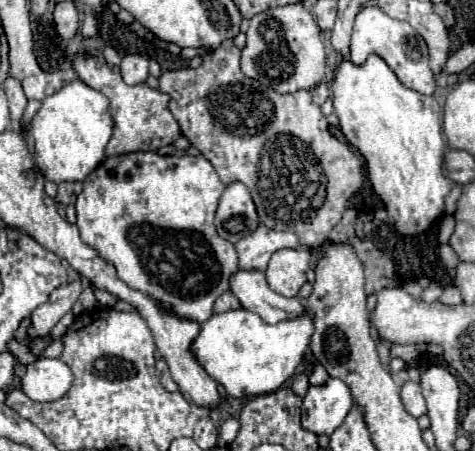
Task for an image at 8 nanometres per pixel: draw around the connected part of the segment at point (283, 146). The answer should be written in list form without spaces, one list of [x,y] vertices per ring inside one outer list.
[[[223,42],[223,46],[219,46],[219,50],[211,50],[207,54],[203,54],[203,64],[195,70],[195,68],[185,68],[185,70],[171,70],[171,72],[163,72],[161,78],[159,78],[159,88],[161,92],[169,94],[171,100],[169,100],[169,110],[173,114],[173,118],[177,120],[179,128],[181,128],[181,134],[191,142],[191,146],[195,146],[211,164],[213,168],[217,170],[219,178],[223,184],[231,184],[231,182],[243,182],[253,200],[255,200],[255,206],[257,206],[257,214],[259,214],[259,220],[267,226],[267,228],[275,228],[275,230],[291,230],[295,234],[299,234],[299,242],[301,246],[321,246],[327,242],[327,236],[329,232],[333,230],[333,226],[341,220],[341,214],[345,210],[345,204],[347,200],[361,188],[363,184],[363,160],[359,158],[359,154],[353,150],[353,148],[341,148],[341,142],[331,136],[329,132],[329,124],[327,124],[327,118],[323,116],[321,108],[315,106],[311,102],[311,92],[309,90],[299,90],[295,94],[279,94],[267,86],[263,86],[259,80],[253,80],[253,78],[247,78],[241,68],[239,68],[239,56],[241,52],[237,50],[237,46],[233,42]]]

